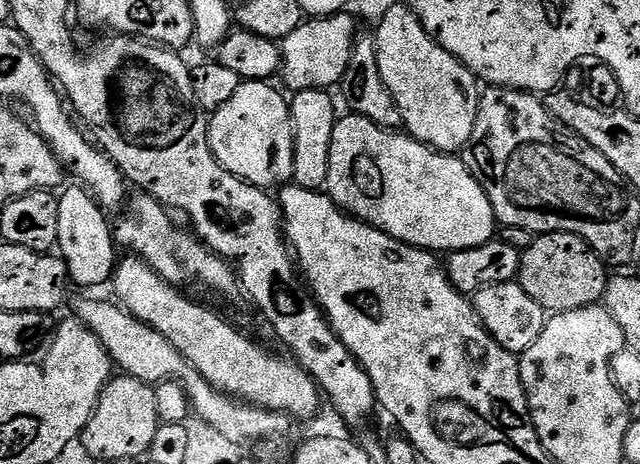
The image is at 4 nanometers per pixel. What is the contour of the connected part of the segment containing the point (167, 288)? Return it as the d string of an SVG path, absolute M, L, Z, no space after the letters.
M126 255L126 258L117 262L112 278L114 285L113 296L117 304L121 305L127 313L131 313L136 319L140 319L148 327L160 331L180 355L214 389L219 389L222 393L237 399L239 402L256 405L260 409L268 409L272 413L285 413L291 418L314 417L318 413L318 404L323 404L324 397L320 392L318 385L310 374L302 370L302 366L285 356L277 357L274 353L269 353L266 349L261 349L254 341L249 341L242 333L237 333L224 318L218 313L213 313L206 305L197 305L194 301L189 301L182 294L181 288L172 286L164 280L158 272L140 257Z

